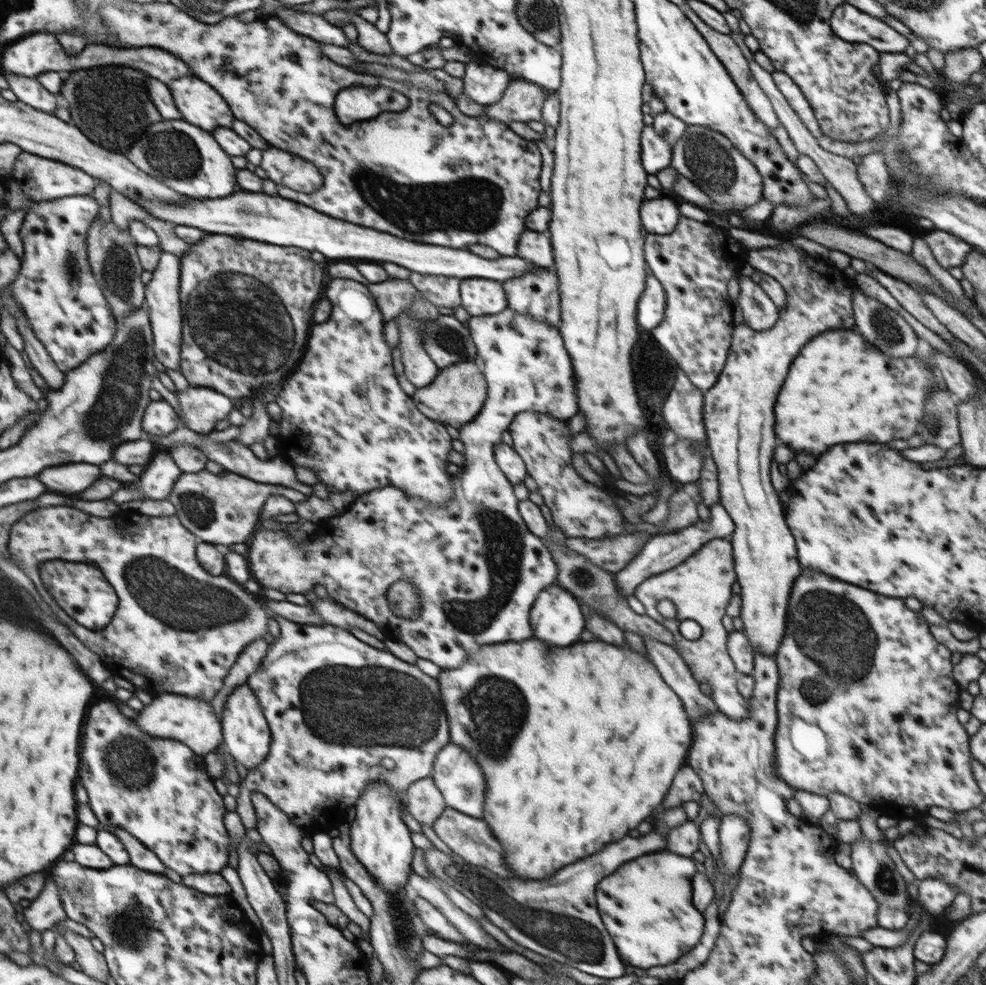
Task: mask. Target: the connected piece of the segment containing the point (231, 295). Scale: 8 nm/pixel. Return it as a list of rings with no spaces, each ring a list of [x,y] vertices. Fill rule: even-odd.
[[[206,234],[200,242],[190,245],[181,256],[180,264],[179,297],[184,323],[179,371],[190,387],[208,387],[231,399],[250,400],[258,398],[266,383],[285,378],[297,368],[306,351],[309,329],[314,324],[316,302],[323,296],[322,286],[327,283],[324,282],[324,266],[316,264],[308,252],[300,248],[272,246],[266,242],[228,238],[222,234]]]

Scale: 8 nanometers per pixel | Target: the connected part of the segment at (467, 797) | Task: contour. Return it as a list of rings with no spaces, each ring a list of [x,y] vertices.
[[[453,742],[448,743],[437,754],[431,777],[448,807],[471,817],[482,819],[486,792],[484,773],[467,750]]]

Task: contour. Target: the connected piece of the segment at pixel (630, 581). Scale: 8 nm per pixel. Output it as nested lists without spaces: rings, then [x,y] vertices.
[[[718,502],[710,505],[709,509],[710,519],[708,521],[698,520],[693,525],[673,531],[672,533],[652,535],[646,545],[642,547],[642,551],[638,552],[636,558],[626,564],[624,569],[614,574],[614,584],[618,586],[620,596],[627,598],[634,595],[636,588],[642,584],[644,580],[680,565],[713,538],[729,538],[734,532],[735,524],[732,517],[728,514],[728,511],[724,508],[724,505]]]

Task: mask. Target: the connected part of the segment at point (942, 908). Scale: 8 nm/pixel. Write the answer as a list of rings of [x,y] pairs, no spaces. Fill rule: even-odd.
[[[925,878],[917,881],[918,902],[924,911],[932,916],[946,912],[954,897],[959,893],[941,878]]]

